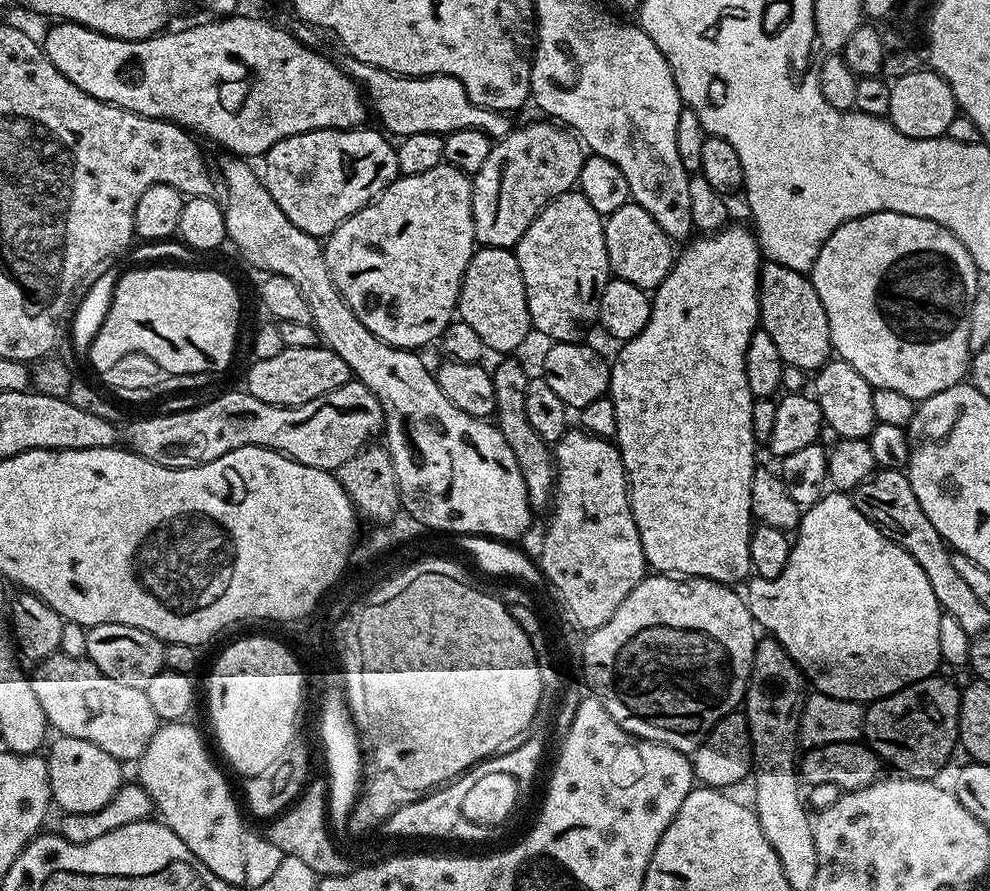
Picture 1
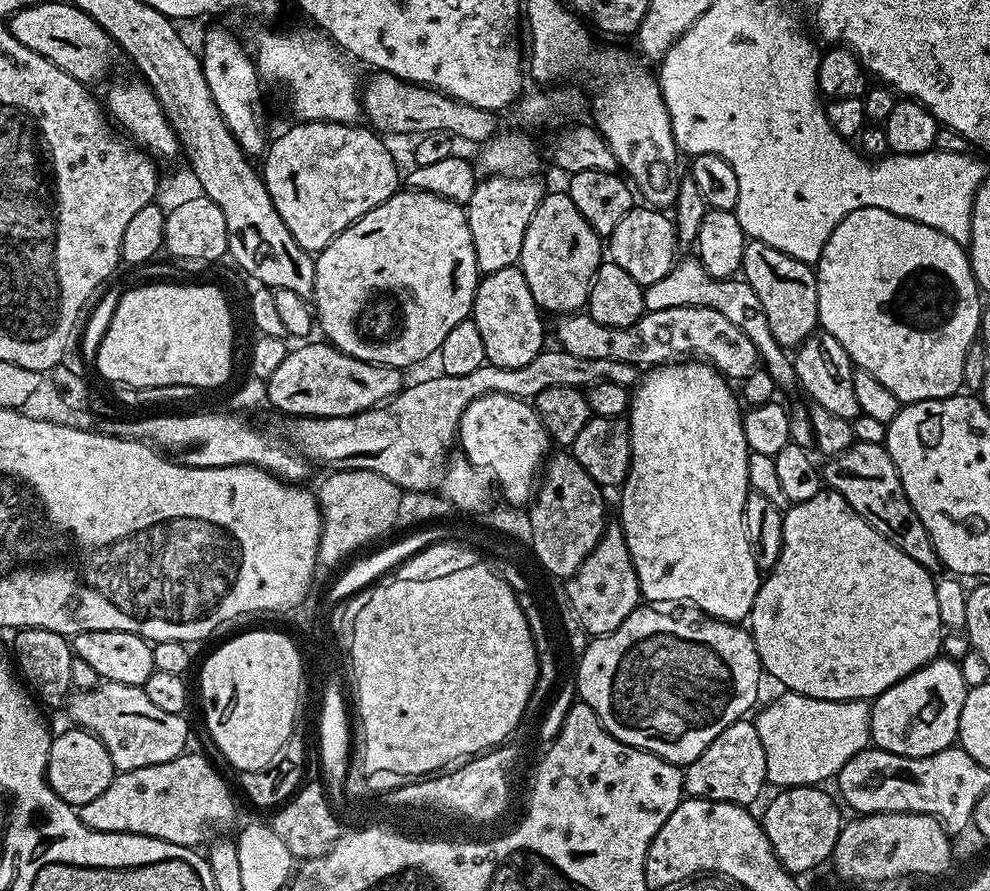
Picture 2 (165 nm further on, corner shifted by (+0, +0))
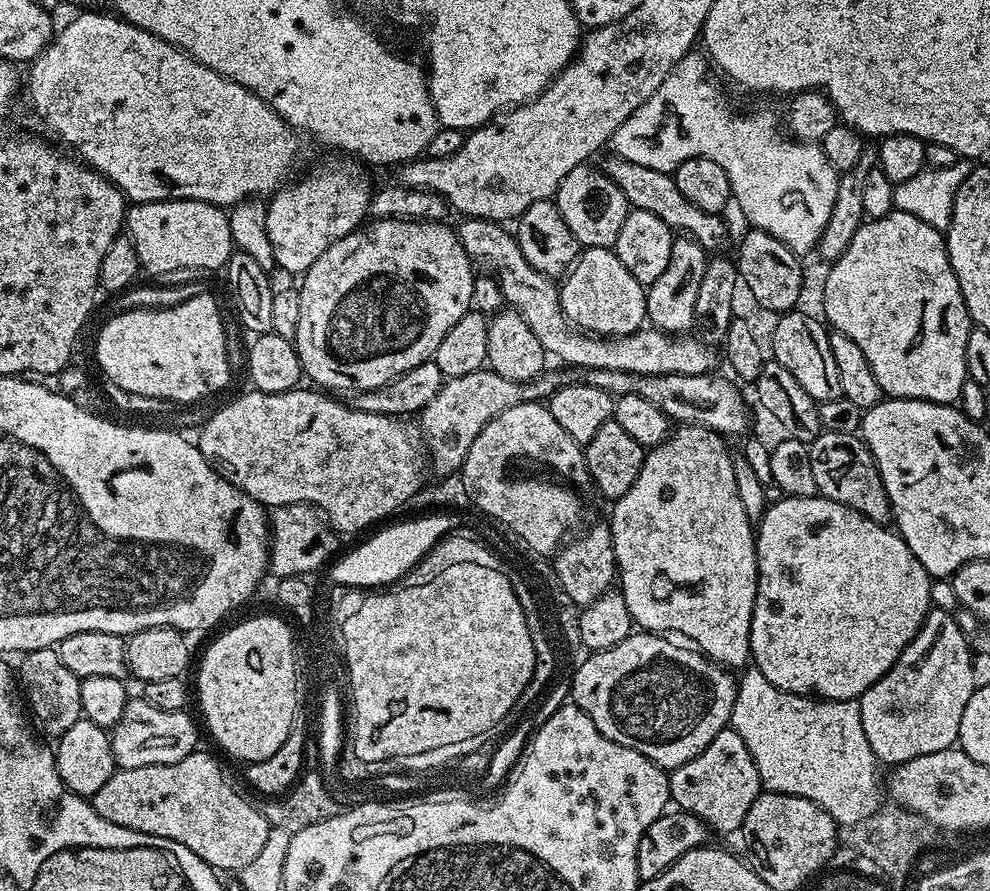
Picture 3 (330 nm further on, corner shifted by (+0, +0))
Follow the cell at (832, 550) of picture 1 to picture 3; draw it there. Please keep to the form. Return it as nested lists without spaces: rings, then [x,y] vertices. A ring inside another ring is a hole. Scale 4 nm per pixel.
[[[819,494],[814,496],[784,496],[780,500],[773,499],[763,518],[754,528],[756,537],[756,597],[752,611],[752,625],[748,635],[750,656],[755,667],[766,674],[766,678],[774,686],[792,692],[796,696],[810,696],[822,700],[856,700],[874,682],[886,675],[892,669],[894,662],[906,650],[908,643],[918,634],[918,630],[928,617],[933,607],[931,600],[931,586],[933,577],[914,558],[914,554],[905,549],[903,543],[898,542],[895,535],[888,536],[888,528],[874,526],[872,521],[864,519],[862,514],[853,512],[842,502],[828,500]]]

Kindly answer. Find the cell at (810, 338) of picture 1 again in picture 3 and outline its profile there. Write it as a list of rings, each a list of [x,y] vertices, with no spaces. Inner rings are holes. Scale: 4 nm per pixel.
[[[748,230],[740,240],[740,256],[738,255],[738,276],[748,287],[748,292],[764,308],[775,314],[791,312],[800,300],[800,291],[804,288],[804,272],[800,269],[801,261],[795,252],[791,252],[782,242],[778,242],[770,234]]]

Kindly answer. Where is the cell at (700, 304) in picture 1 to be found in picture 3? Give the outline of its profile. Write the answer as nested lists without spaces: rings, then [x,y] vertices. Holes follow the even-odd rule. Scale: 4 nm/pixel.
[[[680,426],[669,435],[667,440],[647,449],[644,453],[642,470],[638,470],[638,478],[634,478],[634,486],[622,494],[612,505],[612,541],[616,555],[616,571],[618,573],[618,591],[626,598],[626,606],[632,615],[632,623],[637,629],[657,634],[676,634],[681,632],[689,636],[691,643],[708,659],[728,670],[740,670],[749,663],[750,645],[748,635],[752,625],[752,611],[756,597],[756,537],[754,524],[746,518],[746,510],[742,510],[742,502],[738,499],[738,486],[734,486],[733,453],[728,452],[725,437],[709,428]]]

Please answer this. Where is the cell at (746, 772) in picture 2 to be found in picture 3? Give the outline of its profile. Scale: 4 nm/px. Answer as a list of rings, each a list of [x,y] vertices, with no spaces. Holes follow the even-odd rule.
[[[731,726],[723,728],[690,762],[671,769],[668,778],[670,800],[681,812],[689,812],[707,824],[713,833],[739,833],[744,826],[744,819],[750,806],[760,795],[760,779],[754,766],[754,758],[750,750],[746,750],[746,742],[742,742],[742,734],[738,734]]]

